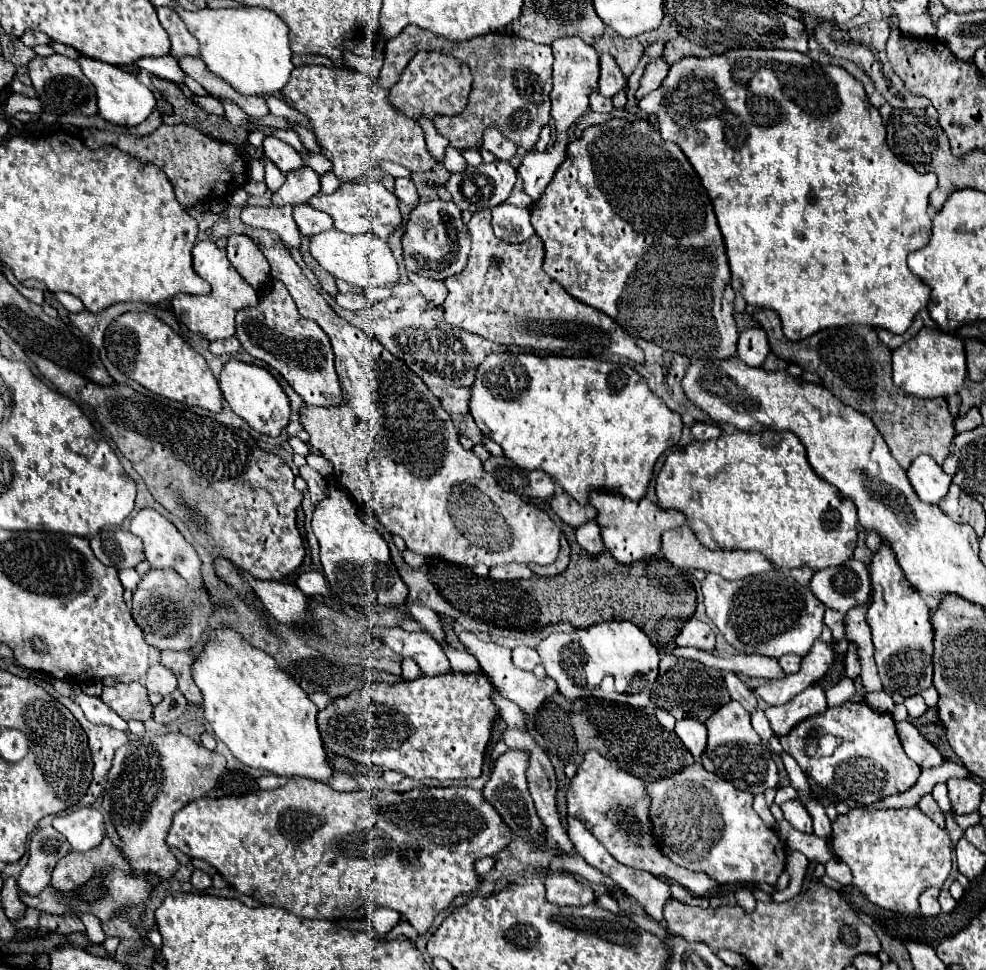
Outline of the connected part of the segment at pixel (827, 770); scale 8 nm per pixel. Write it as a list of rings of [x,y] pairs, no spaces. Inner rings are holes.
[[[844,703],[830,707],[826,713],[798,723],[786,737],[780,737],[780,743],[818,785],[830,789],[838,797],[848,797],[864,805],[880,801],[888,795],[904,793],[920,777],[920,767],[908,759],[902,749],[892,715],[880,713],[866,703]],[[814,727],[822,727],[840,739],[840,745],[830,757],[810,759],[806,755],[804,737]]]

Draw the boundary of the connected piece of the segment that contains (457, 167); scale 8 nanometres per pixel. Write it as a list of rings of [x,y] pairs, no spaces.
[[[448,147],[446,149],[446,157],[444,157],[444,167],[450,171],[450,173],[462,173],[466,169],[466,159],[462,157],[462,153],[454,147]]]

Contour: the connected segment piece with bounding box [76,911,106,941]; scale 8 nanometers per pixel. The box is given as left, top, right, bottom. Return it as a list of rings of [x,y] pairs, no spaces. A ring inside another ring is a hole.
[[[76,911],[76,915],[78,915],[78,917],[82,919],[82,923],[86,925],[86,937],[88,937],[88,941],[104,941],[104,939],[106,939],[98,917],[94,917],[94,915],[90,915],[90,913],[82,913],[82,911]]]

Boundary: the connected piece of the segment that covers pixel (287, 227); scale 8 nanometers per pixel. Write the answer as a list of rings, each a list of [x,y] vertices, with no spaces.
[[[244,207],[242,221],[254,228],[274,231],[288,247],[300,247],[300,231],[292,217],[292,207]]]

